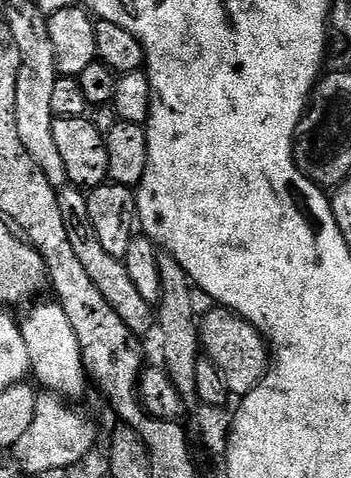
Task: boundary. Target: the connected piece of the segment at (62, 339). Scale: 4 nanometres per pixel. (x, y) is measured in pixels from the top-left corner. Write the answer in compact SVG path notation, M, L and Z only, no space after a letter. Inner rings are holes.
M57 301L42 302L34 306L21 319L24 345L28 347L28 360L33 381L47 391L63 396L78 394L88 384L88 375L82 364L80 340L76 340L76 332L68 320L64 308Z

